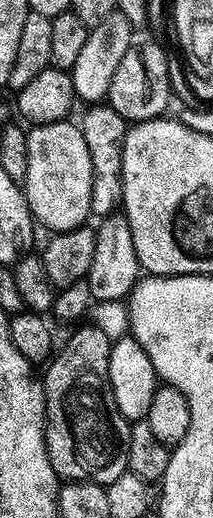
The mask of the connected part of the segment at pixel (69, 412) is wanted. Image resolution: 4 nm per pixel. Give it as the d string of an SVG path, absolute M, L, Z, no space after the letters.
M94 323L86 324L78 326L80 329L64 343L63 350L61 345L46 366L47 374L42 374L41 377L47 404L47 454L49 463L53 463L53 471L60 479L68 482L94 481L95 484L106 487L122 473L128 472L131 425L121 415L121 411L117 411L109 383L109 355L113 342Z

